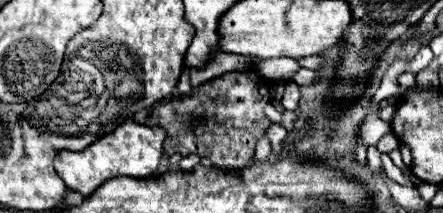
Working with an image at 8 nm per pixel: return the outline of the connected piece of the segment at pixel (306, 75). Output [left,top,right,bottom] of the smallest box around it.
[290,69,316,85]

